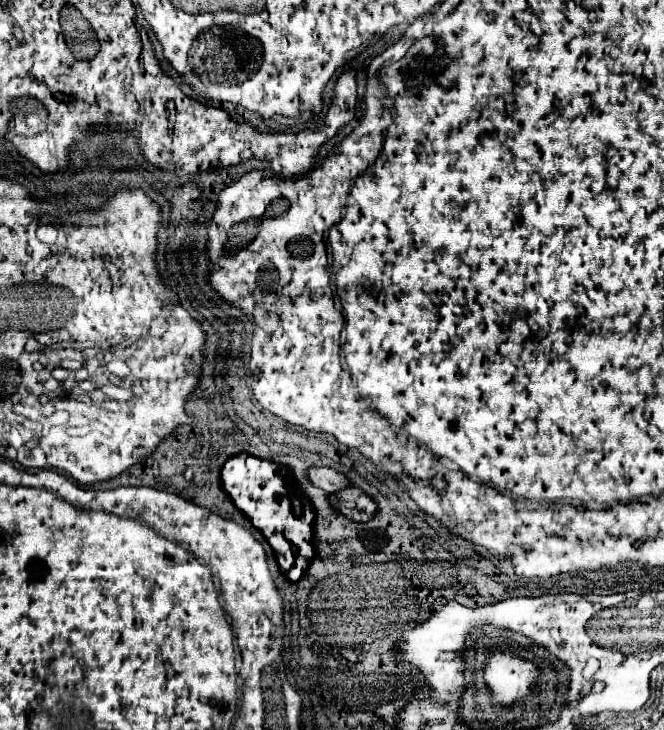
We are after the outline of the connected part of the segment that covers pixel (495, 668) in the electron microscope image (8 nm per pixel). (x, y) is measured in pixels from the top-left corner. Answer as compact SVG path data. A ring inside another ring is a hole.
M493 653L487 657L485 681L493 691L495 707L513 701L527 701L537 681L537 667L531 661L509 653Z

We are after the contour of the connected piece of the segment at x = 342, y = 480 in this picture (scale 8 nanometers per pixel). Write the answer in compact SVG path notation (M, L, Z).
M313 467L309 469L309 479L321 487L325 493L337 493L341 489L351 487L351 481L347 479L347 475L331 469L331 467Z

